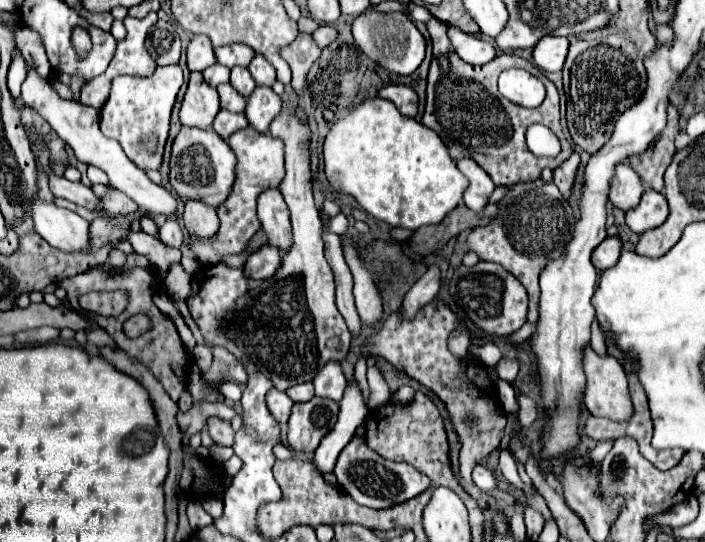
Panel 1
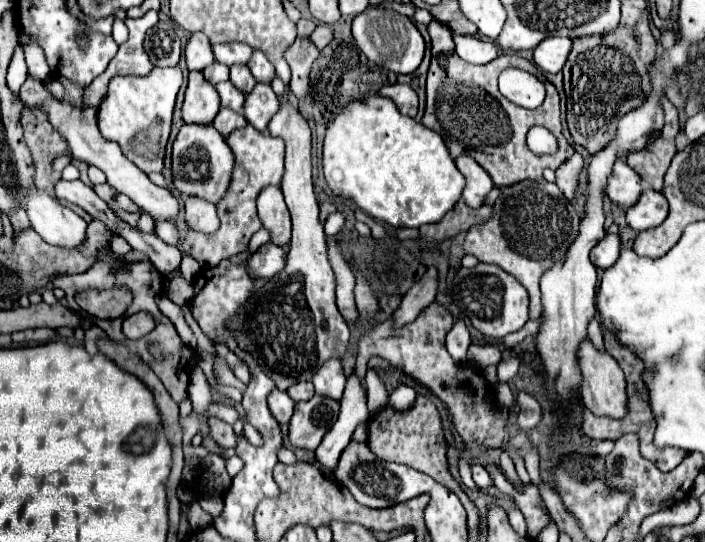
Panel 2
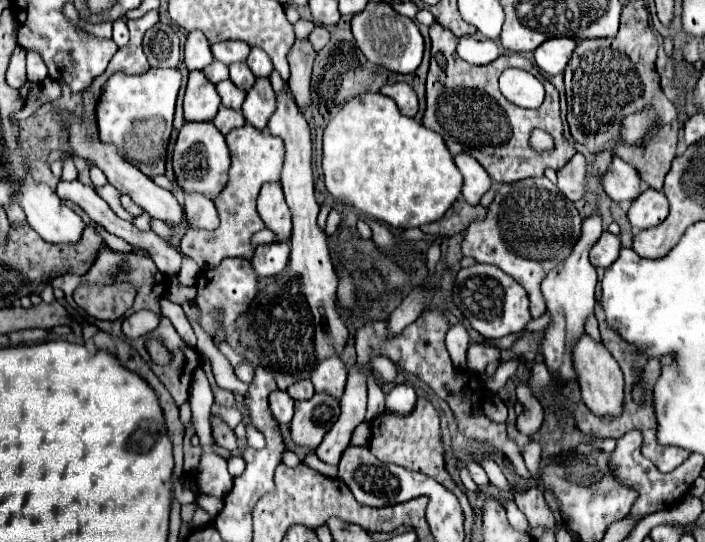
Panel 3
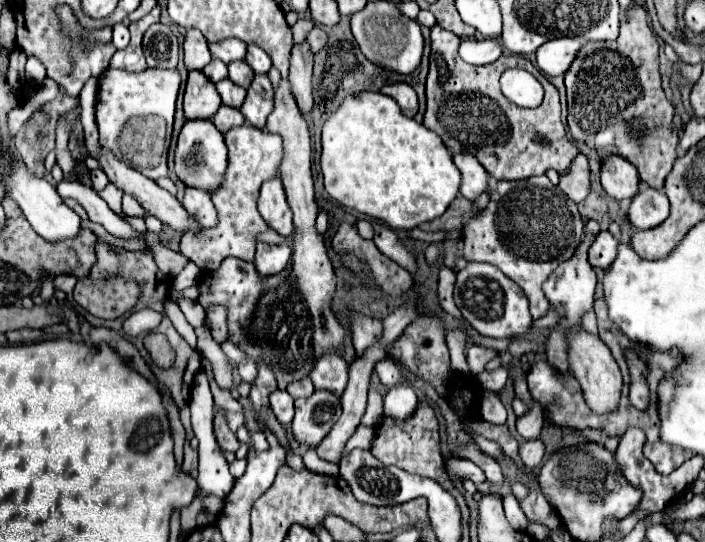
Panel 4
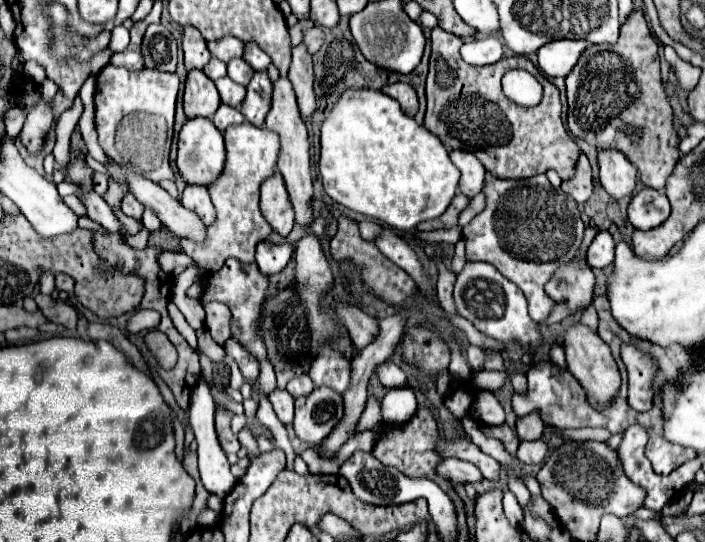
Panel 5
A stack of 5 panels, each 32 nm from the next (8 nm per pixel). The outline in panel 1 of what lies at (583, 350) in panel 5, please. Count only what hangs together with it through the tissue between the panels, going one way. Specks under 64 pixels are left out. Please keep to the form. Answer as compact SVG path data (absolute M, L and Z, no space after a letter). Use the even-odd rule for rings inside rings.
M590 346L584 350L584 372L588 378L586 392L584 392L584 404L594 416L604 416L614 422L624 422L632 418L634 406L628 392L628 380L622 364L616 358L600 358Z

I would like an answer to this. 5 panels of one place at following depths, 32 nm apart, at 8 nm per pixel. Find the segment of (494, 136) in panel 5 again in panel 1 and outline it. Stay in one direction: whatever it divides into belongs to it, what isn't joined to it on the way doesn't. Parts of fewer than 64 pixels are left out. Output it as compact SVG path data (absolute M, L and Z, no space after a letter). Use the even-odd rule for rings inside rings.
M430 18L426 22L426 28L432 38L434 58L432 58L430 74L428 74L428 104L422 116L422 124L434 130L442 138L442 142L450 150L452 160L472 158L486 170L486 174L492 178L496 186L514 186L518 182L538 180L542 168L554 170L574 152L574 148L568 144L560 128L558 90L538 68L534 68L528 60L516 54L498 54L492 62L484 66L472 66L464 62L460 56L456 56L456 52L452 50L444 22ZM506 68L524 68L544 82L546 100L542 102L542 106L522 108L502 98L496 82L498 82L500 72ZM536 122L548 126L560 138L562 152L556 158L536 158L526 148L526 140L524 140L526 128Z

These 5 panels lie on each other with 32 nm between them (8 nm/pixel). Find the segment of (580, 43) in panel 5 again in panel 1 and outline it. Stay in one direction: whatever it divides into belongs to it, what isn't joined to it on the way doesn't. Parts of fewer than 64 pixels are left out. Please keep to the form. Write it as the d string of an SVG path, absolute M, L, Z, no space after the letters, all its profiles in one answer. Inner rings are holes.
M544 36L544 40L540 40L534 46L532 58L534 64L544 70L544 72L558 72L564 66L568 54L568 38L562 36Z

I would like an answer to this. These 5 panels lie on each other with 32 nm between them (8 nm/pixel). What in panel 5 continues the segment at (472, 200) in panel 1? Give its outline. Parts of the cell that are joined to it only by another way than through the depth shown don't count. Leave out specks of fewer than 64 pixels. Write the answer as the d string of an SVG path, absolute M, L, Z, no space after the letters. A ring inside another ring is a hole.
M454 150L450 154L450 158L456 164L456 168L462 172L460 192L468 198L474 198L478 192L482 192L486 170L480 164L480 160L476 160L476 156L472 156L468 152L462 152L462 150Z

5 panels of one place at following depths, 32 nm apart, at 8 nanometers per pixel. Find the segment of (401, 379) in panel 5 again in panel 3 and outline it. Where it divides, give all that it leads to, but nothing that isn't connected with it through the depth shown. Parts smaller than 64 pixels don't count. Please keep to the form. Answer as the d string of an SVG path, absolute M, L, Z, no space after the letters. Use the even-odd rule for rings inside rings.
M376 356L372 362L370 362L372 370L376 374L382 376L382 382L394 382L396 378L396 366L388 360L388 358L382 358L382 356Z

